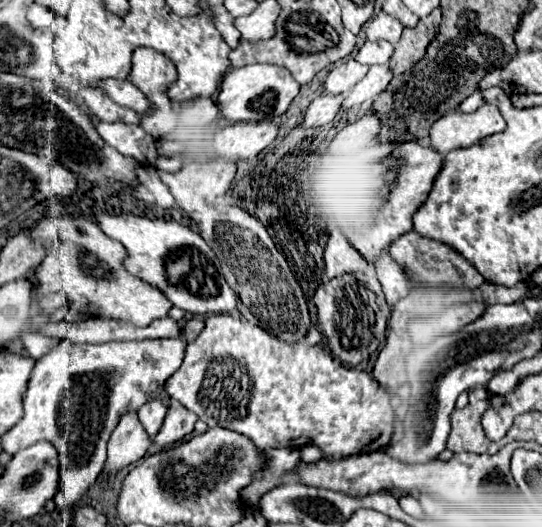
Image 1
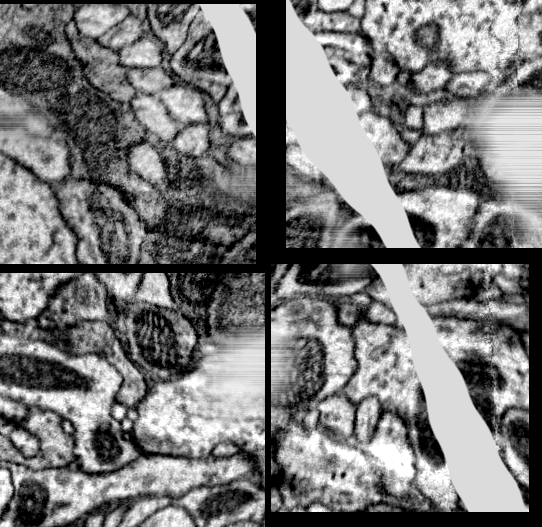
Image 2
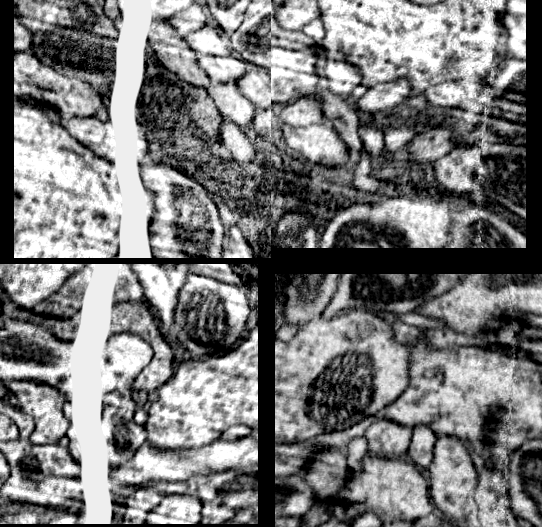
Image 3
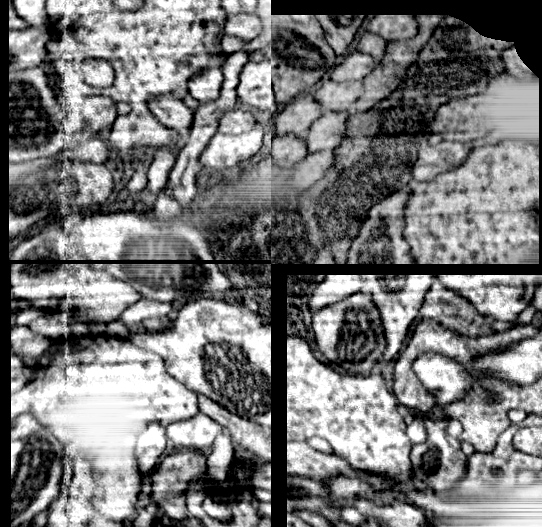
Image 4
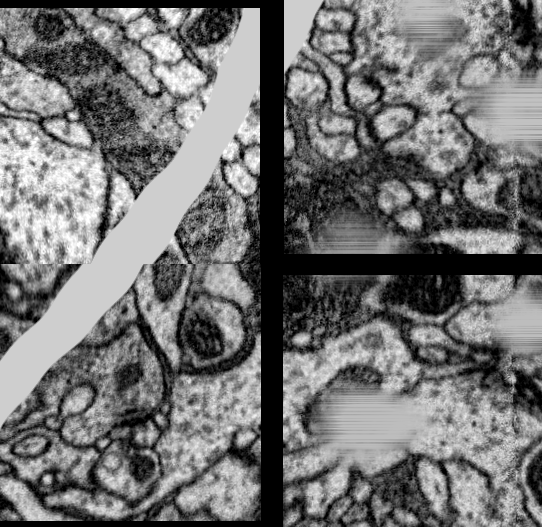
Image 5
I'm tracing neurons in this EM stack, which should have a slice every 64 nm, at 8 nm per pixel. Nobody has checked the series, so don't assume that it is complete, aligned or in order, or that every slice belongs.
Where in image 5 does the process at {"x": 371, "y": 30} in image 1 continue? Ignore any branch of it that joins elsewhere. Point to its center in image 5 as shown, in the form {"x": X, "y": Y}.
{"x": 164, "y": 50}

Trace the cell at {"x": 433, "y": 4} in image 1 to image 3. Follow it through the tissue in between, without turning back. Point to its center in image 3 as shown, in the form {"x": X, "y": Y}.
{"x": 162, "y": 3}

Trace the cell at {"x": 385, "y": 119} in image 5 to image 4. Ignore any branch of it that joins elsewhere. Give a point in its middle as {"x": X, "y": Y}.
{"x": 174, "y": 115}

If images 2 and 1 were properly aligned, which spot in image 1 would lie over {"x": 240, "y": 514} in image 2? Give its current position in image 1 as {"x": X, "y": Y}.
{"x": 285, "y": 514}

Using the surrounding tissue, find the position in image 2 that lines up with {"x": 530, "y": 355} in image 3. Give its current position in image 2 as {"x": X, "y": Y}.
{"x": 507, "y": 321}

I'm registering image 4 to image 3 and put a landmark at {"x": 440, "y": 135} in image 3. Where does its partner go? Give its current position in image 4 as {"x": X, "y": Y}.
{"x": 105, "y": 147}

